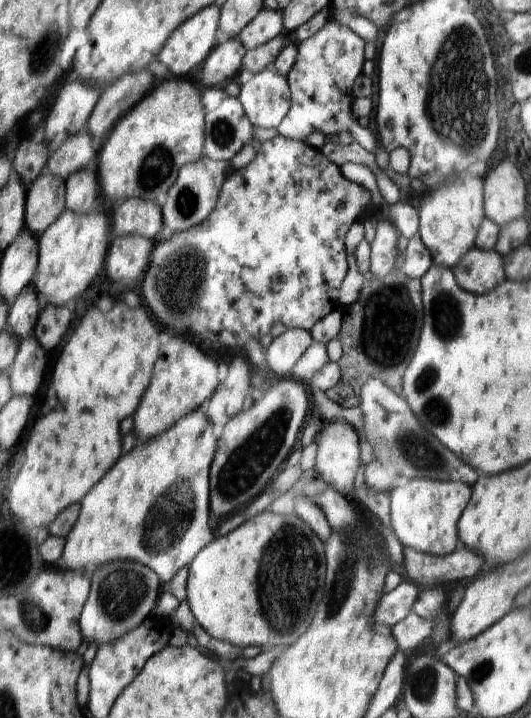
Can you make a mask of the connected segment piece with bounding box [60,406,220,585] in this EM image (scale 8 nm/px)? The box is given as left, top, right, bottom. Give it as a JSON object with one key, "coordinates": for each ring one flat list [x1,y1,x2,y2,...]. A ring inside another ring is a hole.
{"coordinates":[[205,406,196,410,194,414,188,414,182,418,173,429,168,430,166,434,158,434,156,438,150,438,148,442,136,442,134,450,128,452,126,456,122,456,122,462,118,462,118,466,114,466,114,470,110,470,110,474,106,474,106,478,100,478,100,482,86,494,85,498,79,502,81,506,80,516,77,524,74,525,72,532,65,538,65,545,60,563,72,570,96,570,98,566,108,565,109,562,127,560,142,563,144,566,150,567,157,575,162,578,162,584,168,584,172,580,172,576,184,566,191,564,194,557,205,549,212,542,212,530,208,526,208,518,210,518,210,507,212,506,212,487,210,486,210,464,213,464,214,452,216,452,216,442,220,442,214,434,213,422,210,422,208,415,205,413]]}

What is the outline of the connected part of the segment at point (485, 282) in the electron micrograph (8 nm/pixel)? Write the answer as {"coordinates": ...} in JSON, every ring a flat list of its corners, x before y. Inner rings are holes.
{"coordinates":[[475,246,452,274,462,290,472,294,488,294,506,280,504,260,495,250,479,249]]}

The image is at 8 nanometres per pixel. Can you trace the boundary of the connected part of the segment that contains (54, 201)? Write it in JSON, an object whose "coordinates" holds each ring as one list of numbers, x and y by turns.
{"coordinates":[[49,166,46,167,29,190,26,204,26,224,29,232,41,237,65,212,67,188,64,178,54,174]]}

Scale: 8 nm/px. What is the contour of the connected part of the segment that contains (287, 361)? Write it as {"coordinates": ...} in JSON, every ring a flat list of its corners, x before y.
{"coordinates":[[299,328,284,330,280,336,272,339,266,349,266,358,273,377,290,378,294,365,308,350,312,341,310,331]]}

